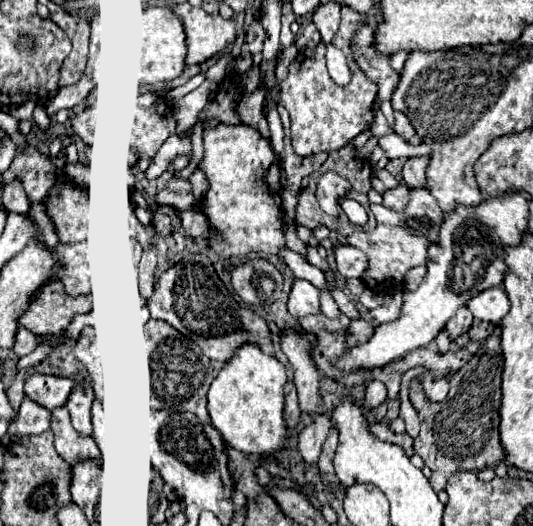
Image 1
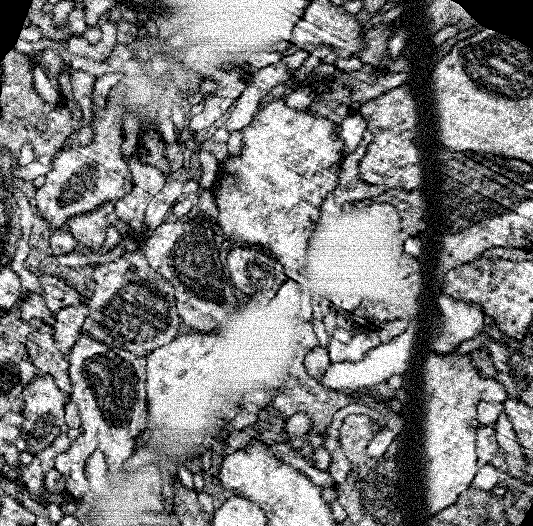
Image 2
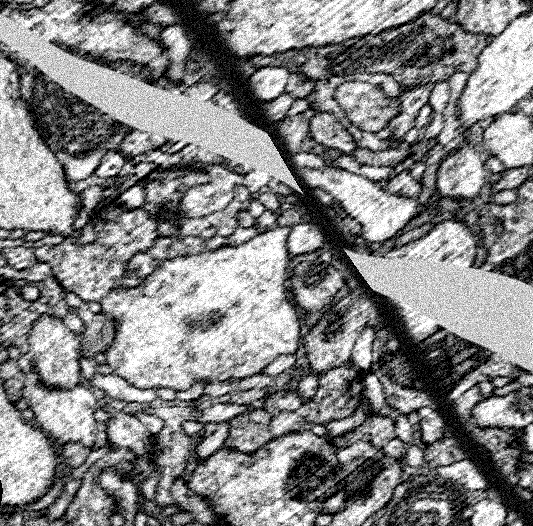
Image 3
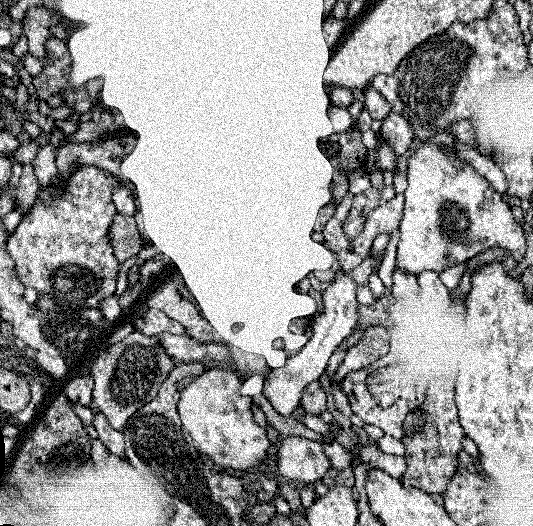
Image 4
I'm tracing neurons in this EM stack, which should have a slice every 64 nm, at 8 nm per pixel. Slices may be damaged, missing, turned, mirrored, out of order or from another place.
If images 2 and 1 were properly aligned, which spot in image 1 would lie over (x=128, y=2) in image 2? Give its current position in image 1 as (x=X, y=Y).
(x=6, y=98)

